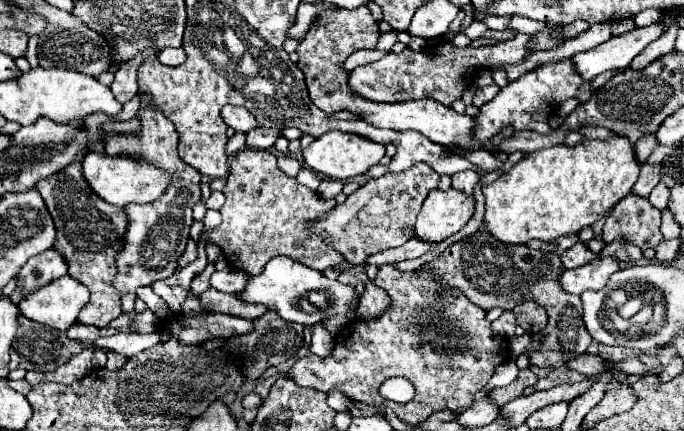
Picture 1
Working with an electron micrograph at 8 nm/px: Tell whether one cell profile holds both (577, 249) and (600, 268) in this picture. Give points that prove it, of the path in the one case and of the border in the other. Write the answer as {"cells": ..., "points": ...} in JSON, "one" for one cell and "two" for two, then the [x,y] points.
{"cells":"two","points":[[565,270],[583,267],[584,265],[591,263],[595,258],[597,258],[597,256]]}

